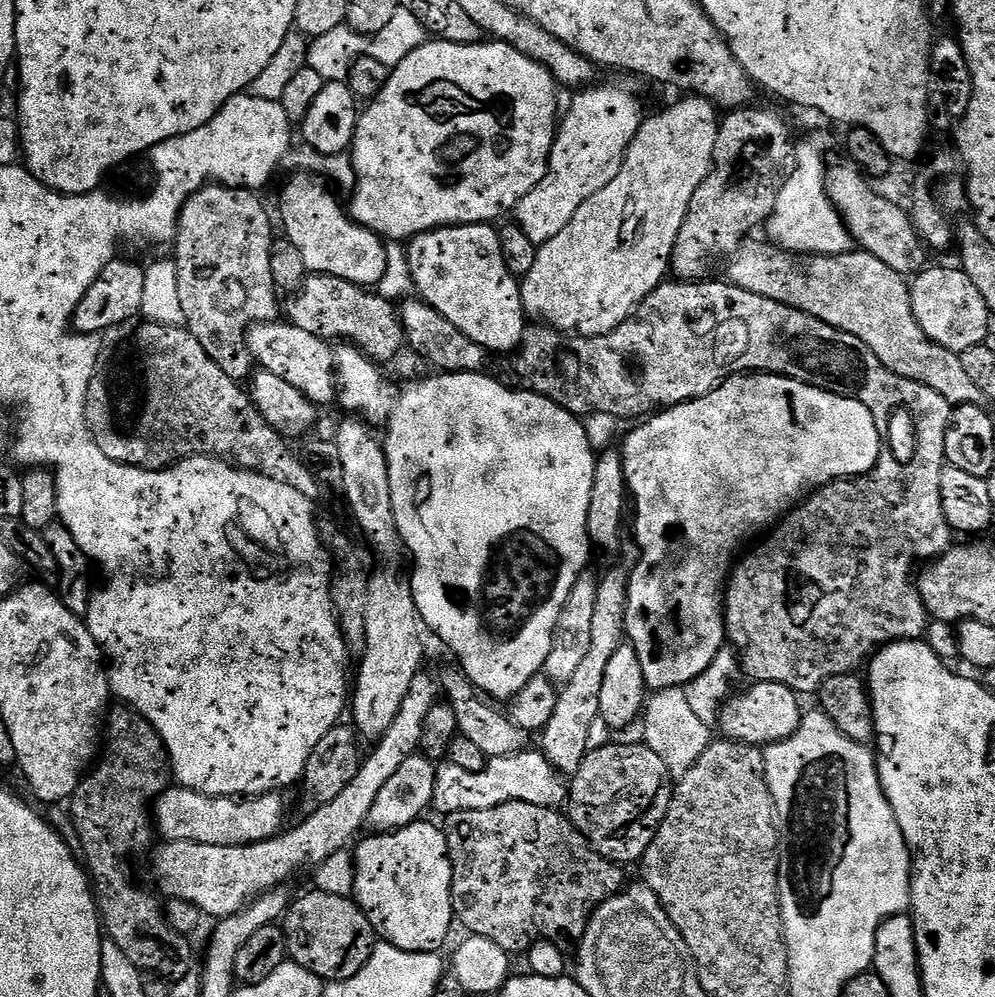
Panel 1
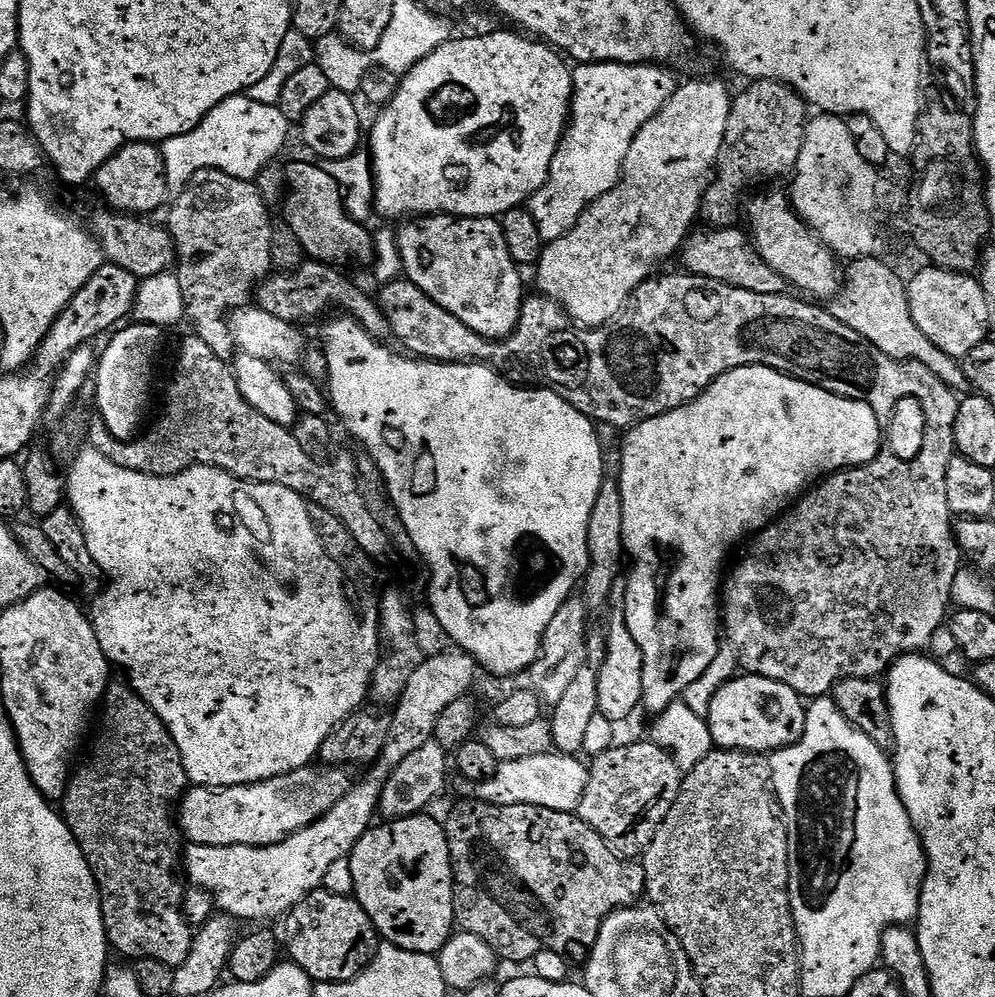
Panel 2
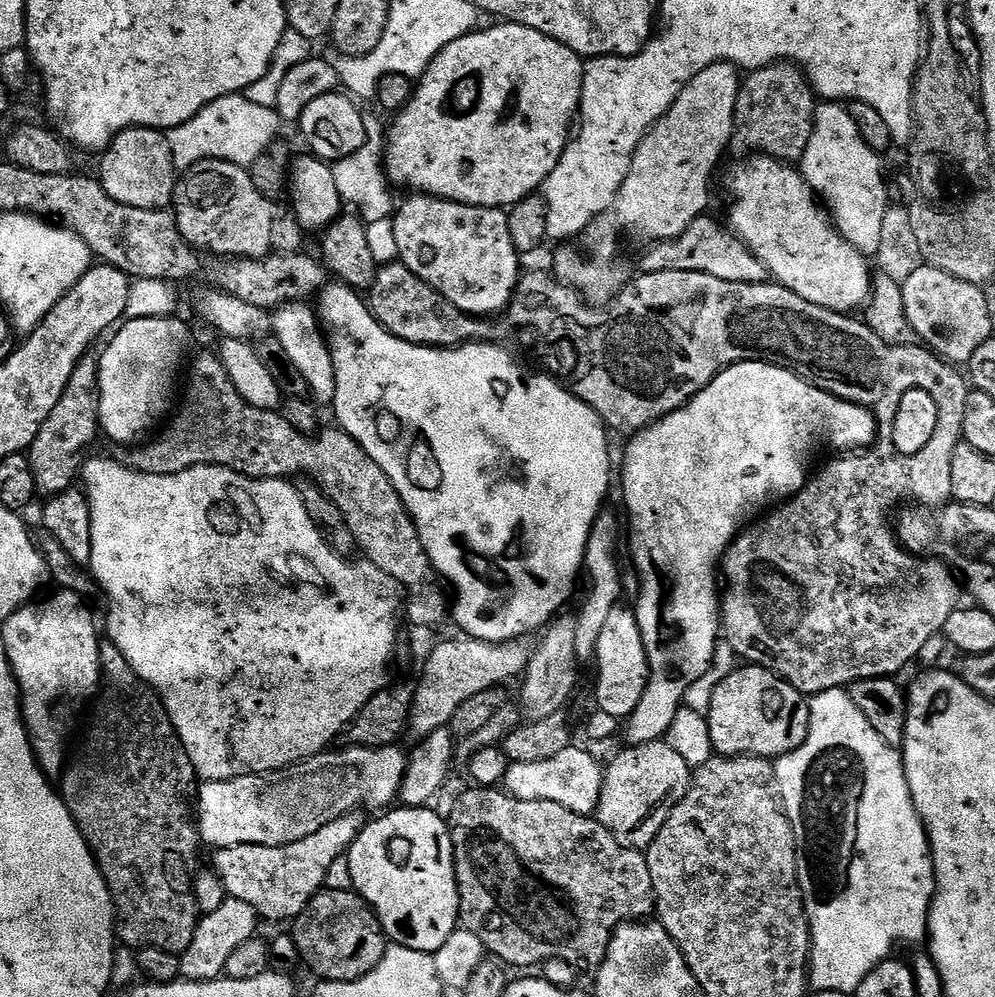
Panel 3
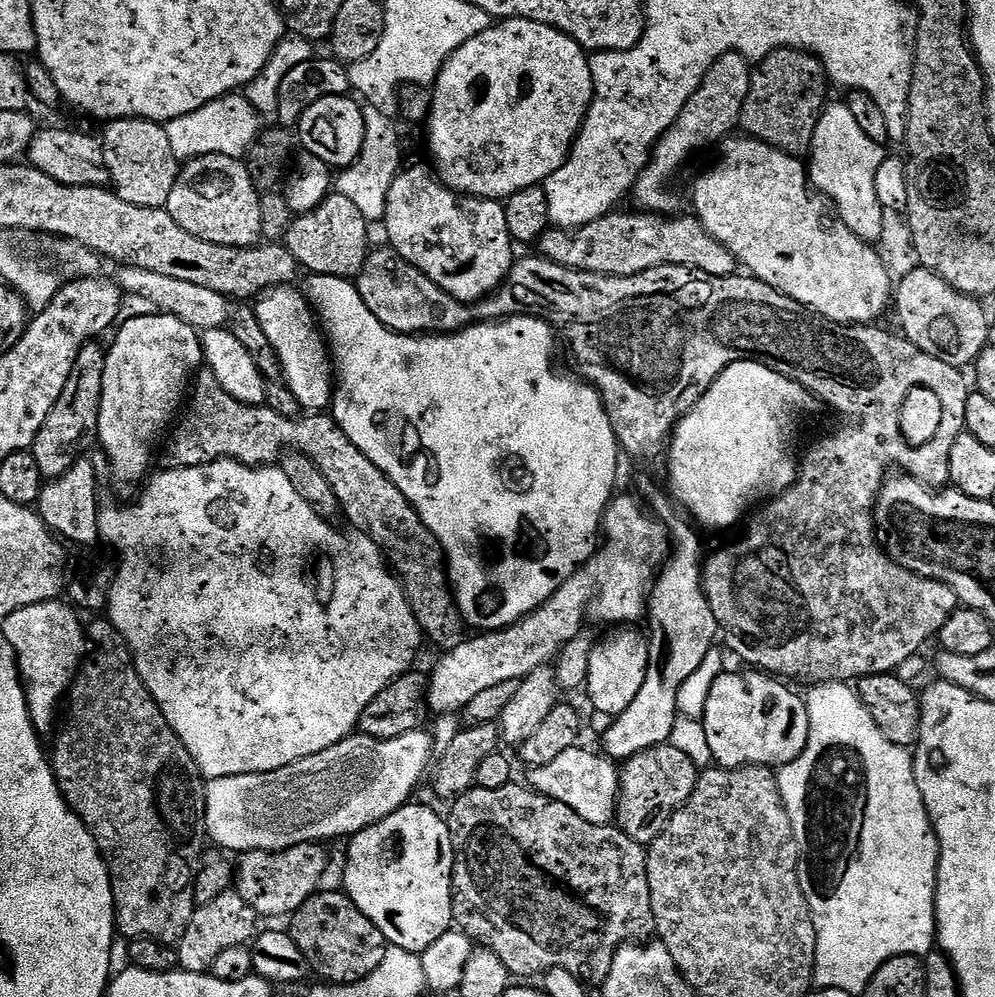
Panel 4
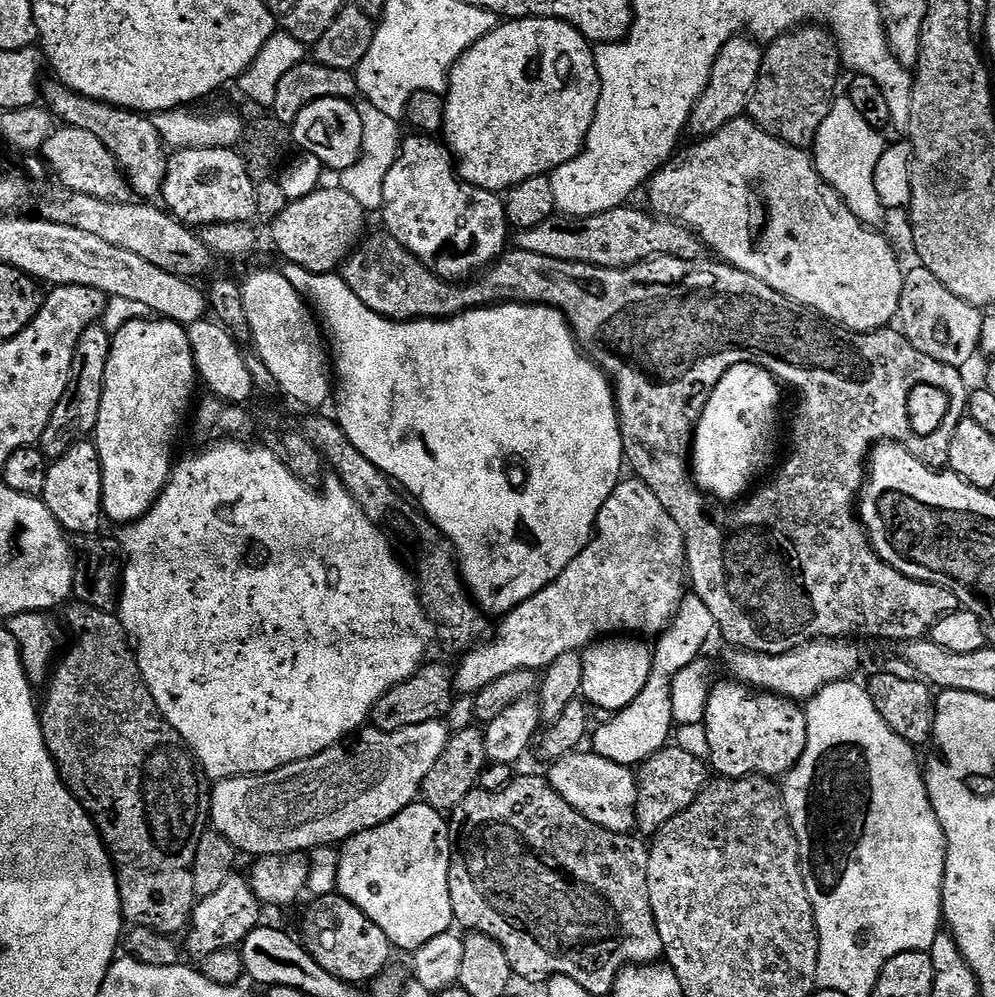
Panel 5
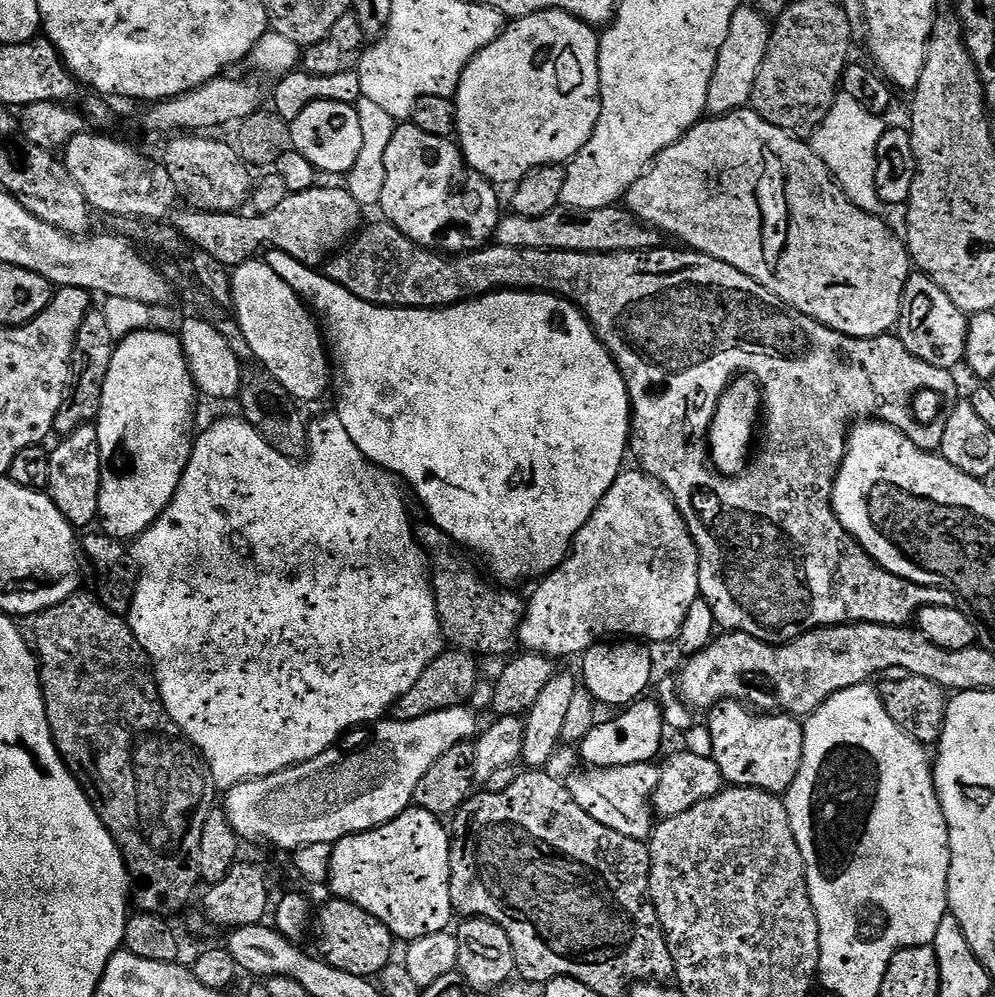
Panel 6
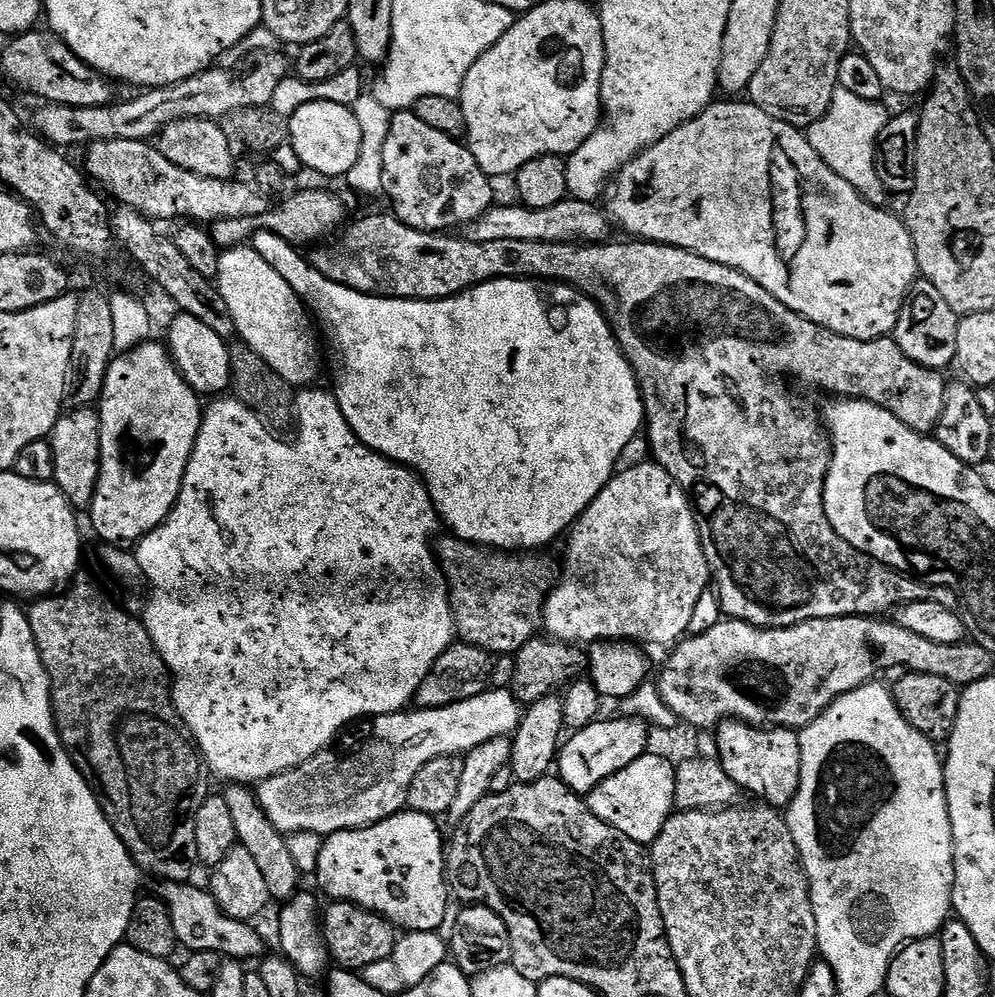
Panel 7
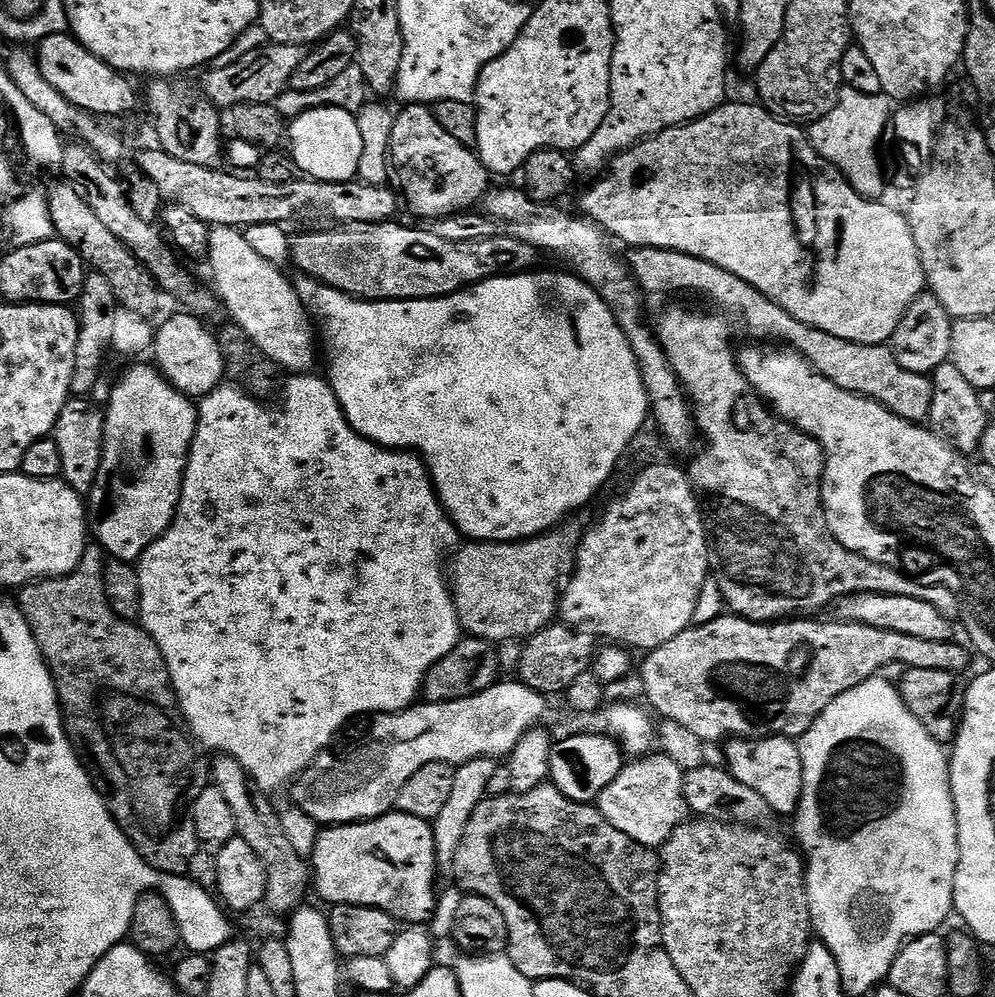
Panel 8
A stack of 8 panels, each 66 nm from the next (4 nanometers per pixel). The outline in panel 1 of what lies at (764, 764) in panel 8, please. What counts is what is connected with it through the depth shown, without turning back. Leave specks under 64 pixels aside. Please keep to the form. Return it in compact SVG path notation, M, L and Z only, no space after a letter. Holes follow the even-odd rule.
M753 683L744 693L733 695L724 704L719 716L718 728L730 740L737 740L743 744L767 746L776 744L779 740L788 740L800 725L802 707L801 697L791 688L781 684Z

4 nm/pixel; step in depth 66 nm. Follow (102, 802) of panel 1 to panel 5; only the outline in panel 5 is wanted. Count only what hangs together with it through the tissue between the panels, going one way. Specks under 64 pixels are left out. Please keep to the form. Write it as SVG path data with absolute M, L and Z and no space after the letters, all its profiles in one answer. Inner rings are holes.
M81 602L81 604L67 605L68 608L68 632L72 635L72 641L68 644L68 661L59 668L59 666L53 667L50 672L50 679L47 681L46 689L48 693L45 694L44 700L42 696L42 707L39 709L40 713L40 725L42 726L42 734L44 735L44 741L46 746L50 750L52 760L56 763L56 769L58 774L64 780L64 785L72 791L72 796L83 808L88 812L88 815L92 817L92 821L96 824L97 830L100 831L100 837L102 842L108 848L108 855L112 858L112 867L116 869L116 881L118 882L118 894L120 895L120 912L124 915L125 921L133 928L149 928L150 930L158 930L158 934L166 934L170 937L175 937L176 932L183 933L185 929L189 927L192 919L192 908L196 904L198 899L196 891L194 890L194 874L192 873L192 863L194 862L194 854L198 850L198 842L202 838L202 834L206 831L205 825L200 825L200 811L205 811L206 808L206 796L200 793L200 780L202 781L201 773L198 771L198 765L191 752L188 751L187 747L182 743L180 735L170 726L170 722L166 722L164 715L158 710L158 706L154 702L154 698L150 694L150 690L146 686L146 682L142 678L140 673L140 667L136 661L136 653L134 651L134 645L128 635L128 631L124 628L124 623L120 621L119 615L111 612L103 612L97 608L92 607L87 602Z

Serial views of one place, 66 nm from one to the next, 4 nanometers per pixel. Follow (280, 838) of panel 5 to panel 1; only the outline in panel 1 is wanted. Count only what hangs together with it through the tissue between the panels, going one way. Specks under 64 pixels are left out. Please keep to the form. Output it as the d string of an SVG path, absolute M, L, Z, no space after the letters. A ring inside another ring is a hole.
M169 786L154 801L154 824L165 841L189 840L206 846L257 844L277 835L285 827L282 797L280 792L247 798L207 796L189 788Z

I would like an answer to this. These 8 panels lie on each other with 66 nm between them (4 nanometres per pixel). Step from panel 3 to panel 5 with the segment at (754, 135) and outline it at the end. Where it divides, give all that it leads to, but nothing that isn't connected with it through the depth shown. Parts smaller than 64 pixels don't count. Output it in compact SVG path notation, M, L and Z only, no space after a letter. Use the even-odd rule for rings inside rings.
M801 26L771 41L763 49L760 77L748 100L747 115L779 140L796 148L811 149L816 135L832 108L836 75L842 72L840 50L820 26Z

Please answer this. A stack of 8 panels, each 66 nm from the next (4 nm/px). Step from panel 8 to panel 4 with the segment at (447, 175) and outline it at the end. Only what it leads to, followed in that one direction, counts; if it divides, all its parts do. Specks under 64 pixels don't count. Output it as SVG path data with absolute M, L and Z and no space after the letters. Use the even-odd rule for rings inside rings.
M416 164L396 173L386 194L383 224L393 253L463 304L475 304L512 269L514 241L499 200L477 200L451 192L431 171Z

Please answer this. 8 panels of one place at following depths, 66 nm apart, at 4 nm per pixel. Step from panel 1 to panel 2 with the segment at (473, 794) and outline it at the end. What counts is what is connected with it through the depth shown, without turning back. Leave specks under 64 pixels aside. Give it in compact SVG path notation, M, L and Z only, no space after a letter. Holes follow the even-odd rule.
M555 750L538 754L538 758L518 758L518 762L500 763L498 774L492 780L475 785L475 799L485 804L498 806L538 806L546 810L575 813L586 790L589 765L572 754L561 754Z

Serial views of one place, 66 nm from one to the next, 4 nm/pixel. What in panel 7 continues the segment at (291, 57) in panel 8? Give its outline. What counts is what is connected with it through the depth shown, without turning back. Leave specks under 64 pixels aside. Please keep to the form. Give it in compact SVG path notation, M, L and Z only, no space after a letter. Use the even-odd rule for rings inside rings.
M249 51L248 57L233 68L213 66L189 80L183 80L171 88L149 88L136 94L133 100L113 102L102 108L75 108L65 104L45 103L44 108L36 112L35 131L40 139L47 140L53 148L68 150L71 144L87 146L93 140L147 140L159 137L161 130L175 120L215 120L223 121L223 116L235 117L250 107L266 107L271 105L274 89L290 75L290 60L283 56L283 51L256 52Z

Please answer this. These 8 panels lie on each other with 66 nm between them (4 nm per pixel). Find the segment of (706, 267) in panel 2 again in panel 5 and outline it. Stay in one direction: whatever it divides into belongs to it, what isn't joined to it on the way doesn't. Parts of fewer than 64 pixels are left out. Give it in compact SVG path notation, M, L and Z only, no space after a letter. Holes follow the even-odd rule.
M621 206L589 216L557 215L533 228L519 229L514 236L515 247L530 254L542 254L542 258L558 258L562 262L578 262L599 268L629 268L658 256L699 260L705 255L706 249L700 238L684 224L665 220L648 210L639 212L628 207Z

